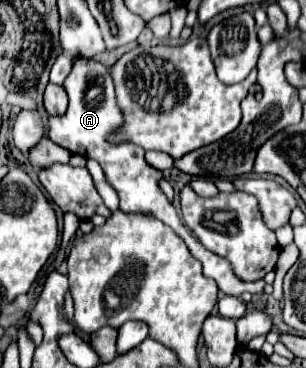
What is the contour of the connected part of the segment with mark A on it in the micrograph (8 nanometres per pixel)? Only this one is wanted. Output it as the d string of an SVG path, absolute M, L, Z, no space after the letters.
M74 59L72 63L72 71L68 73L68 79L64 81L64 89L70 97L70 105L66 115L62 117L50 117L48 121L48 129L50 129L50 139L56 141L58 145L66 147L68 151L82 155L82 157L90 157L96 159L102 169L104 169L104 177L106 181L116 189L118 197L120 197L120 209L126 213L144 213L150 215L154 219L160 219L162 223L166 223L168 227L172 227L176 231L176 235L180 235L184 239L184 243L188 245L190 253L202 263L202 273L210 279L214 279L218 283L218 289L226 295L242 295L244 291L250 291L252 295L262 293L264 289L264 281L240 281L234 273L232 267L226 259L218 257L216 253L208 251L194 235L192 231L188 231L188 227L184 227L184 223L180 221L176 209L172 207L172 203L168 201L168 197L162 193L158 181L162 177L160 171L154 171L146 159L144 159L144 149L136 147L134 143L118 143L112 145L108 141L110 135L118 133L124 117L122 111L116 103L116 93L114 93L114 83L112 83L112 75L110 69L106 65L102 65L100 61L94 59Z

